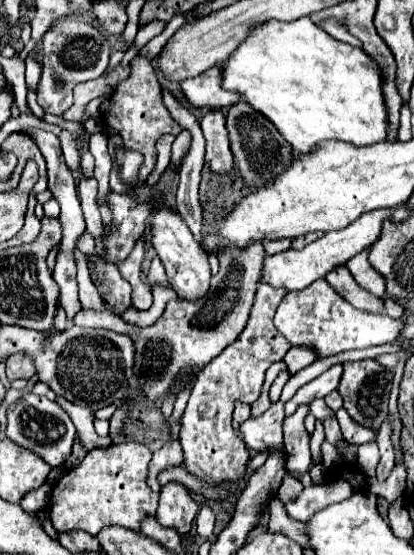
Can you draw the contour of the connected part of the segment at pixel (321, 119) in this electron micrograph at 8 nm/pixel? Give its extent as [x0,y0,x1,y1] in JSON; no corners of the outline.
[223,16,389,154]

